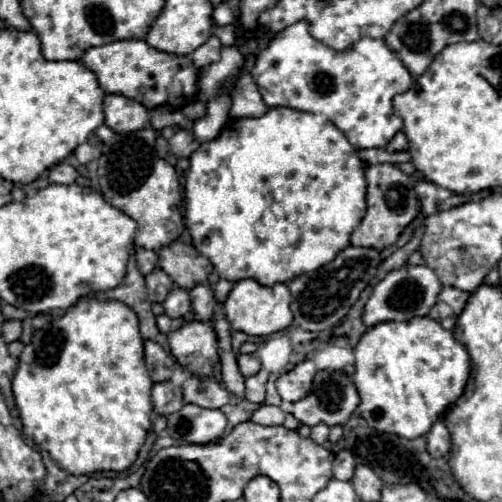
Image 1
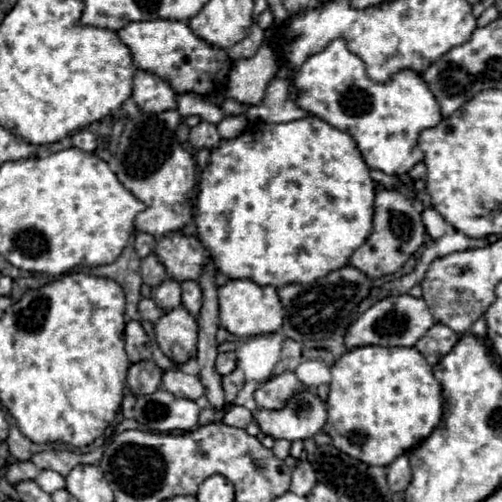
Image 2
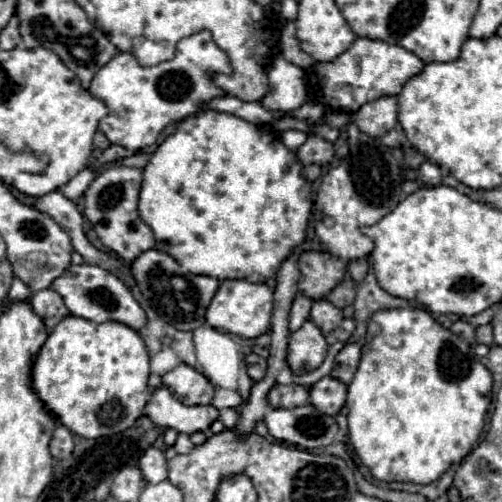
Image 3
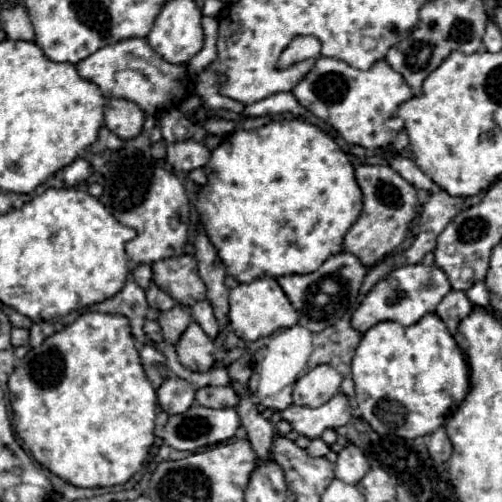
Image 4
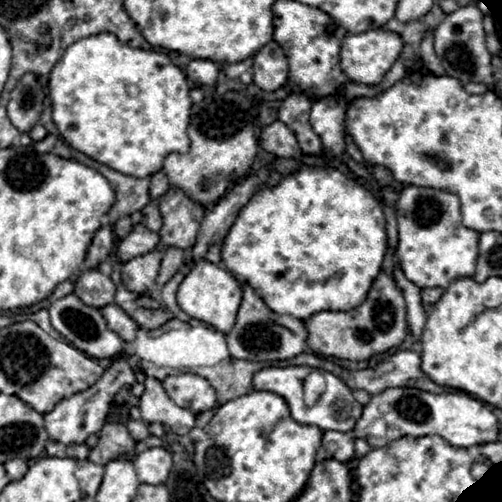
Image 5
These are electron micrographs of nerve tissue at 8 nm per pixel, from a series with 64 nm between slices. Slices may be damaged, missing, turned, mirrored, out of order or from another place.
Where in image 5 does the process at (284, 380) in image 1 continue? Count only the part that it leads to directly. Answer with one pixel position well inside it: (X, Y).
(191, 391)

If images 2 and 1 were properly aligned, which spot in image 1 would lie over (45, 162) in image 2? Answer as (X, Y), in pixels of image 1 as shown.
(32, 203)

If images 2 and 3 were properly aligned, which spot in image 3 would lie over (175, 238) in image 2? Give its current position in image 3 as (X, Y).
(327, 253)

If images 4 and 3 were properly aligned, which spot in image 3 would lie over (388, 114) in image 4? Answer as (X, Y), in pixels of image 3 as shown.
(113, 114)

